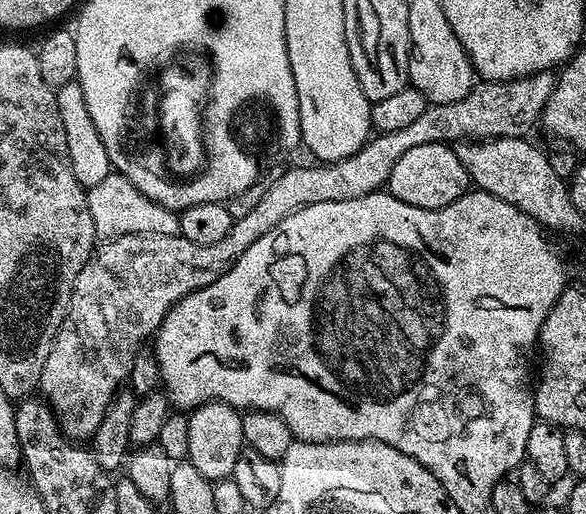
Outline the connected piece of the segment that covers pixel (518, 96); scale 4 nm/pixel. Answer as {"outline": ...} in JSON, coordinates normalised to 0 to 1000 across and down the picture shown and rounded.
{"outline":[[[942,140],[915,142],[877,158],[823,156],[809,163],[805,177],[790,185],[787,196],[734,202],[722,224],[715,224],[715,232],[708,232],[708,239],[700,239],[696,247],[631,265],[623,284],[592,309],[514,321],[488,337],[474,335],[469,358],[456,372],[456,379],[449,379],[449,387],[442,387],[442,395],[422,418],[415,418],[415,426],[399,430],[394,449],[387,449],[387,457],[381,457],[374,473],[341,477],[326,473],[326,465],[312,465],[307,457],[275,455],[220,455],[174,467],[148,504],[142,527],[135,527],[135,543],[128,543],[114,613],[94,652],[90,673],[80,691],[80,706],[73,706],[67,735],[68,770],[89,796],[104,840],[118,854],[157,852],[176,819],[184,788],[218,743],[224,706],[246,665],[241,661],[246,656],[259,658],[266,650],[276,621],[287,613],[288,599],[305,589],[305,582],[367,551],[367,543],[382,535],[404,510],[408,496],[415,496],[415,488],[422,488],[422,481],[435,473],[435,465],[449,465],[456,449],[474,444],[480,430],[490,426],[490,418],[510,411],[520,399],[613,387],[628,375],[655,370],[664,356],[667,325],[674,325],[674,317],[681,317],[681,309],[689,298],[701,294],[701,286],[722,286],[722,278],[816,276],[836,274],[846,267],[901,268],[910,243],[913,251],[922,237],[923,220],[933,208],[933,193],[940,193],[940,177],[947,177],[951,160],[952,152]]]}

